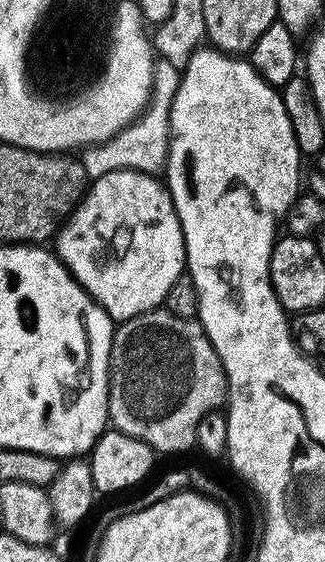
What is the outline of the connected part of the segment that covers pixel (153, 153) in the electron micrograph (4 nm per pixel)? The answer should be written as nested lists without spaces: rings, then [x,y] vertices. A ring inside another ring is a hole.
[[[163,60],[155,63],[152,71],[152,96],[143,114],[132,125],[120,130],[113,138],[97,142],[83,151],[82,161],[89,179],[106,176],[106,172],[137,170],[143,174],[159,175],[168,164],[168,139],[170,138],[170,108],[180,87],[182,70]]]

